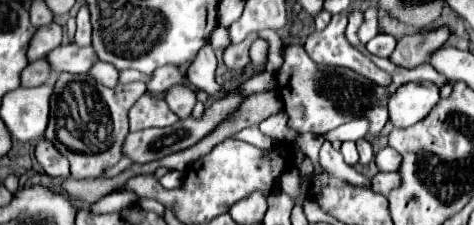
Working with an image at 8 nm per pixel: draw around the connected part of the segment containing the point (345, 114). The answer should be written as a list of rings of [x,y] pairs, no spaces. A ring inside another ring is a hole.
[[[290,44],[286,48],[286,54],[284,54],[284,64],[276,74],[278,90],[280,90],[280,96],[284,100],[284,108],[288,110],[288,116],[290,116],[288,128],[292,128],[300,134],[312,132],[312,134],[324,136],[326,132],[338,128],[344,122],[366,116],[372,124],[372,136],[378,136],[380,130],[384,128],[384,124],[388,122],[386,100],[402,84],[408,84],[412,80],[428,80],[428,82],[436,84],[438,88],[448,84],[448,78],[444,78],[440,72],[436,72],[430,64],[422,64],[422,66],[408,70],[408,68],[400,68],[384,58],[376,58],[376,56],[370,56],[370,58],[378,68],[386,70],[392,76],[392,84],[388,88],[376,86],[370,80],[366,80],[360,74],[346,70],[346,68],[322,66],[322,70],[320,70],[320,64],[312,62],[312,58],[306,54],[306,50],[300,44]]]

